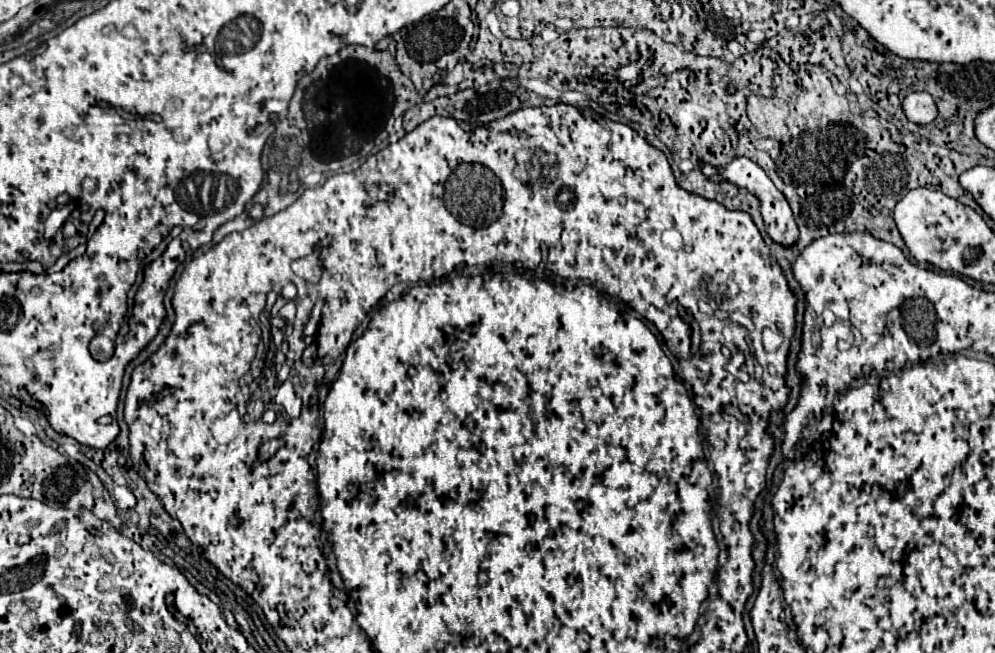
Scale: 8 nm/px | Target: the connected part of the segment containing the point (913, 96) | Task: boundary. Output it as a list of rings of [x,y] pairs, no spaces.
[[[919,91],[919,93],[909,93],[903,101],[903,111],[907,115],[909,121],[917,123],[917,125],[927,125],[935,119],[937,115],[937,107],[935,101],[929,93]]]

